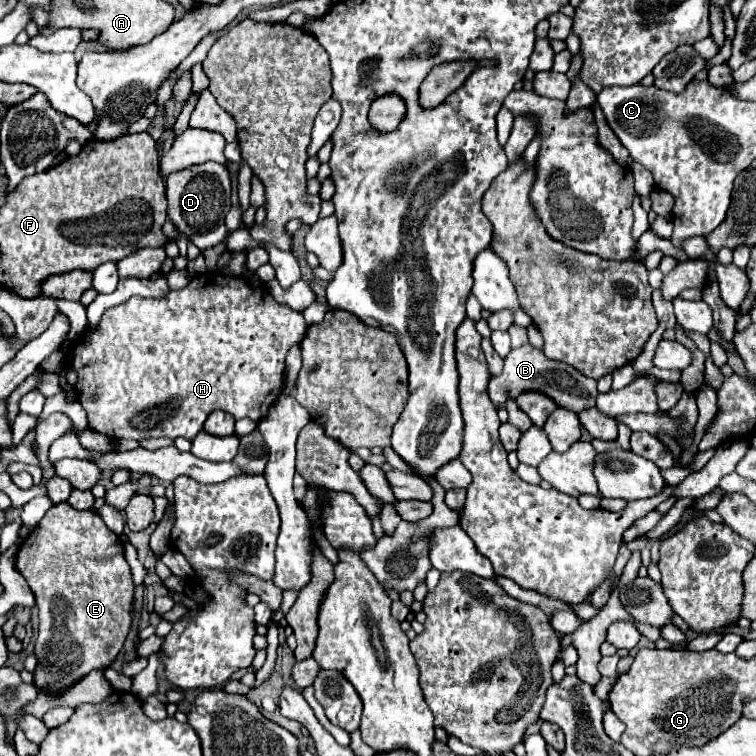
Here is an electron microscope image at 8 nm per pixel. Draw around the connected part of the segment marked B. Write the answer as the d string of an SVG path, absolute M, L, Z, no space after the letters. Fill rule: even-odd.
M525 343L519 349L511 349L511 353L505 357L505 367L499 375L491 375L489 379L489 397L491 403L501 409L507 399L517 399L525 391L539 391L551 397L559 407L579 413L581 409L589 409L589 405L595 405L597 397L597 381L589 381L589 377L581 377L571 365L551 361L543 355L541 349L535 349L531 343Z

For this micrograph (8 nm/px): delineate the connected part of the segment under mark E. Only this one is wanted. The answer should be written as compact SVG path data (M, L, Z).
M69 503L53 505L23 541L17 555L17 569L27 579L39 607L39 633L35 641L37 669L33 673L33 685L39 691L59 695L79 683L91 671L107 669L117 659L131 629L135 583L131 567L123 555L121 539L107 529L99 513L91 509L77 511Z

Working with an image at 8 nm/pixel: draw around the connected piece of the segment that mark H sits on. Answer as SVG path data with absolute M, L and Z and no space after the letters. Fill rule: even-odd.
M207 271L207 273L193 277L189 281L189 285L183 287L181 291L169 291L165 297L159 297L159 299L133 297L127 303L105 309L101 321L93 327L87 327L83 337L73 343L73 349L69 351L63 365L67 369L75 369L75 373L77 373L75 391L77 391L79 403L87 411L87 423L89 423L91 431L103 433L111 439L141 441L141 439L151 439L151 437L171 437L171 439L185 437L191 441L203 429L203 423L209 417L209 413L213 413L217 409L231 413L235 419L249 417L253 421L261 421L261 417L265 417L265 409L269 409L269 405L273 405L273 401L279 397L279 391L283 389L283 371L285 371L287 351L303 339L305 331L307 331L307 323L305 323L303 315L295 313L287 305L277 303L265 285L251 289L247 279L235 279L235 277L223 275L219 271Z

